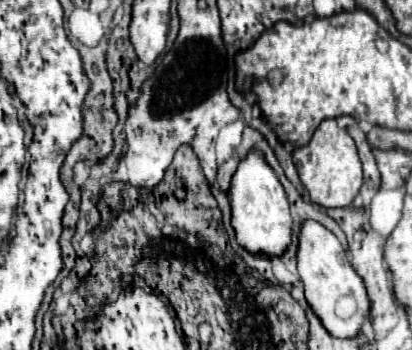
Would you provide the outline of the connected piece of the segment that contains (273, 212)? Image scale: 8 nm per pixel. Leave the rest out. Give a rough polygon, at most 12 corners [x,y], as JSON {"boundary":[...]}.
{"boundary":[[263,156],[241,160],[231,226],[249,254],[291,246],[291,214]]}

